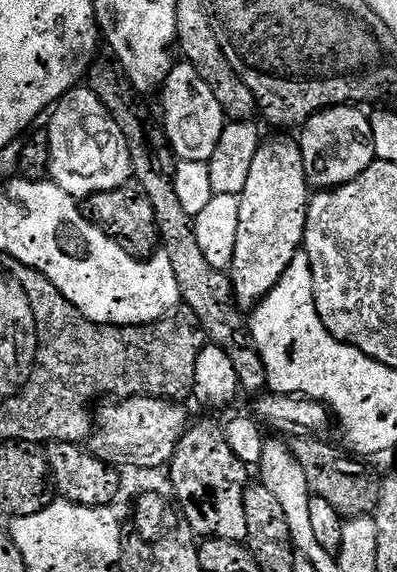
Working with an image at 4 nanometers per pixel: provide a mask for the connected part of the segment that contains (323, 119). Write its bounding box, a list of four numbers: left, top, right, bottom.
[301,106,376,189]

